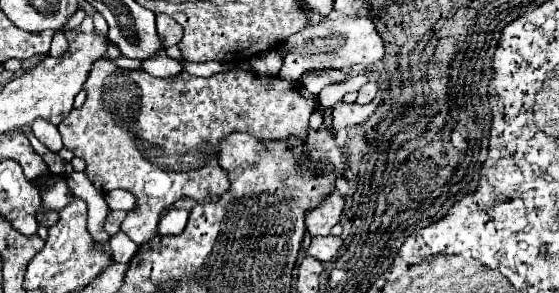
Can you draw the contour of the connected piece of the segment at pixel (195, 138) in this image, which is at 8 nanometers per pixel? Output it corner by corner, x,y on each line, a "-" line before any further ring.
101,59
89,71
89,81
85,81
83,89
87,91
83,107
73,109
69,117
57,125
63,137
63,147
85,161
85,175
97,191
107,193
113,189
125,189
135,195
137,209
131,209
125,215
121,231
137,245
143,245
159,235
157,225
163,211
167,211
181,197
195,201
211,197
211,201
215,201
227,193
229,173
225,173
217,163
217,149
225,137
231,133
249,133
257,139
287,141
289,137
297,137
299,141
305,141
309,117
319,107
317,97
311,95
299,81
261,77
243,69
223,71
207,79
195,77
187,71
175,77
159,79
147,75
145,71
127,71

